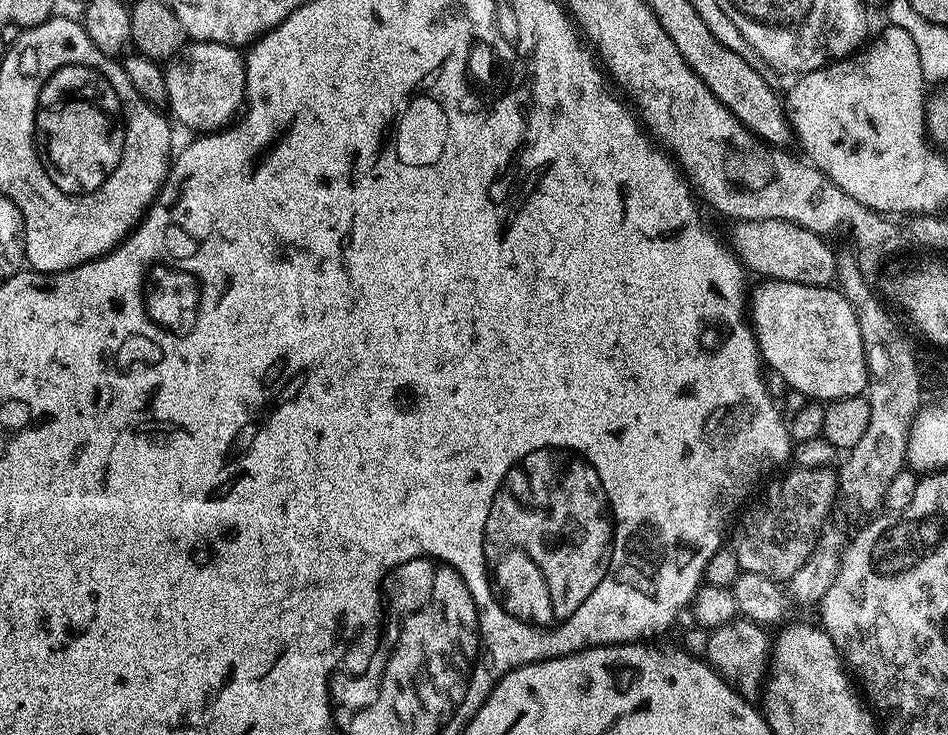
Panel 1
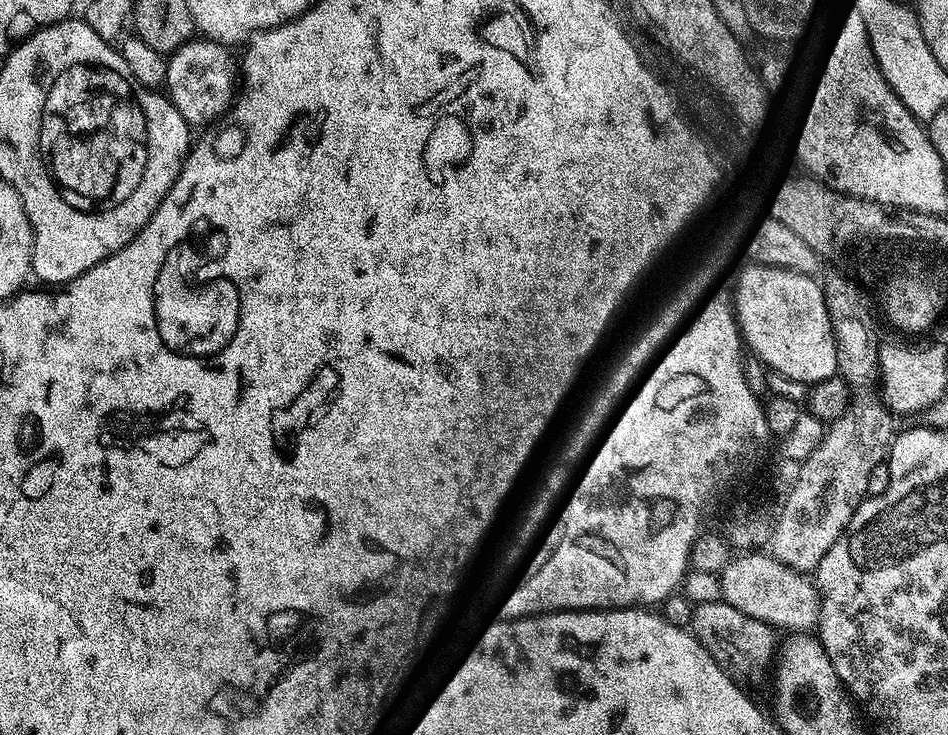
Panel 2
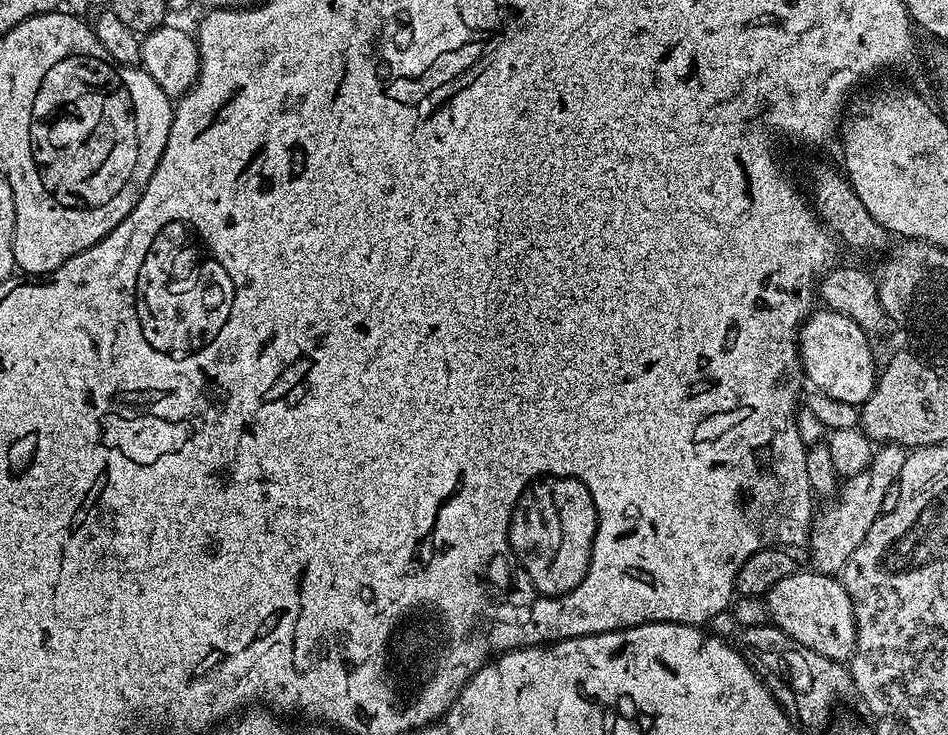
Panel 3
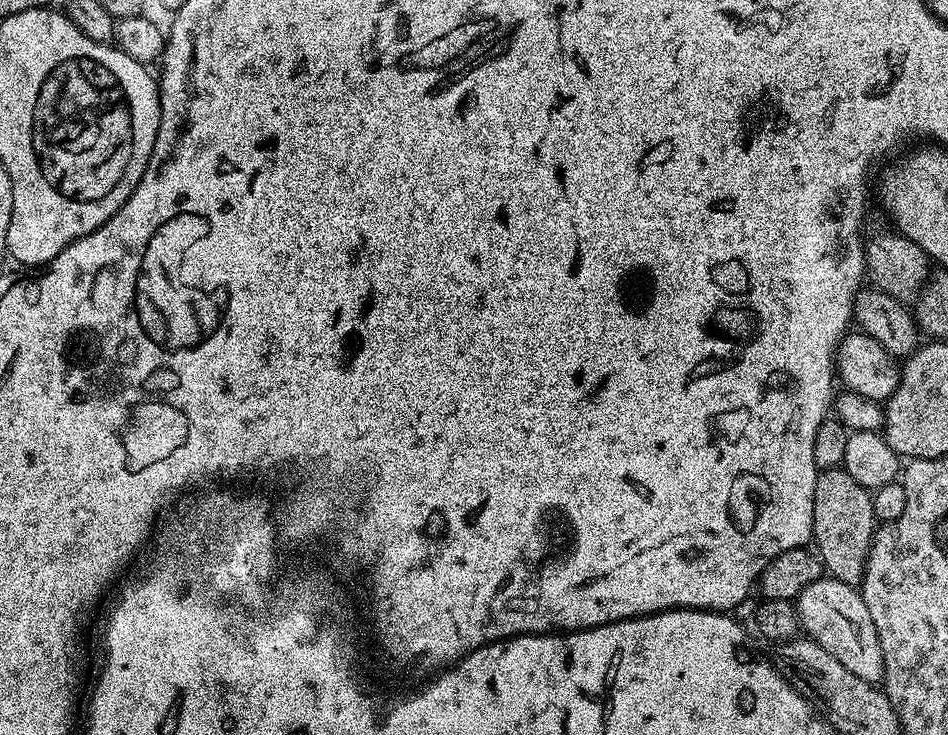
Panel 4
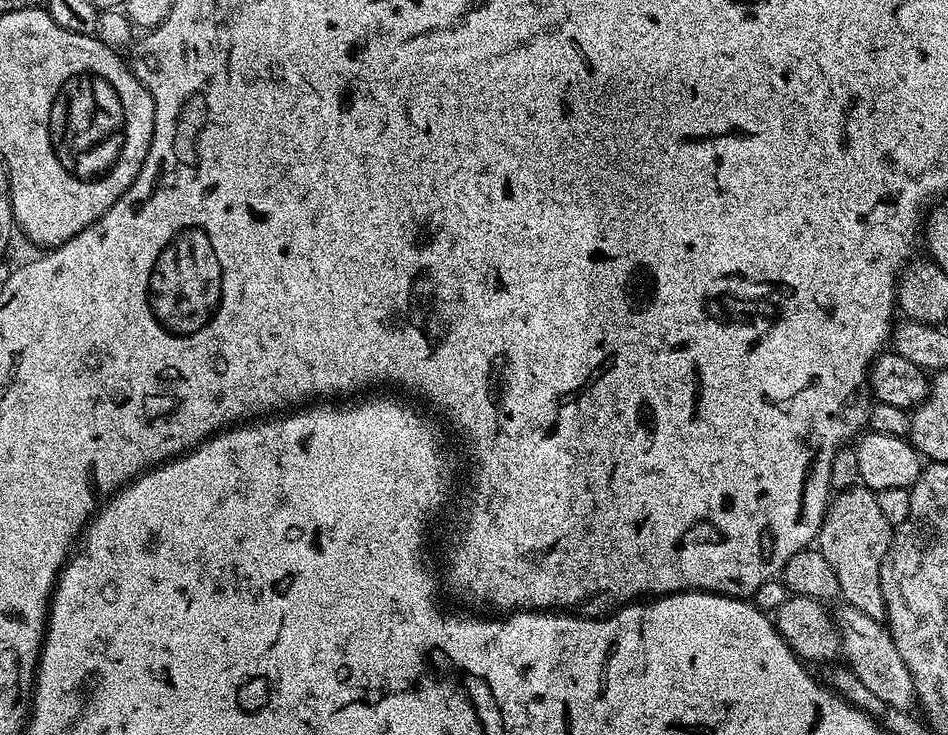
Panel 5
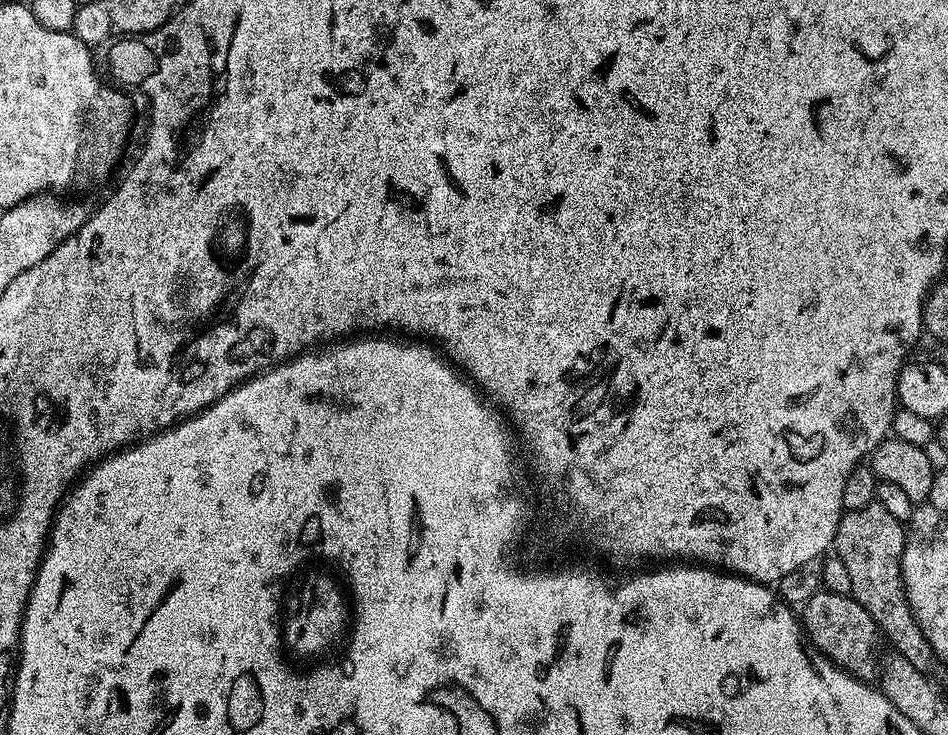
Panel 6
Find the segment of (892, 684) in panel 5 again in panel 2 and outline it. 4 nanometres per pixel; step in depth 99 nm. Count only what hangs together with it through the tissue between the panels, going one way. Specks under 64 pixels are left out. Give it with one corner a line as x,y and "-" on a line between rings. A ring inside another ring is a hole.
769,555
762,560
748,560
748,572
764,572
764,576
756,576
756,580
748,576
748,580
744,580
744,572
736,568
736,572
728,576
726,590
731,603
744,612
747,619
761,620
776,630
789,628
792,632
800,632
815,622
816,615
820,612
820,600
816,597
818,588
807,575
797,572
787,563
775,560

